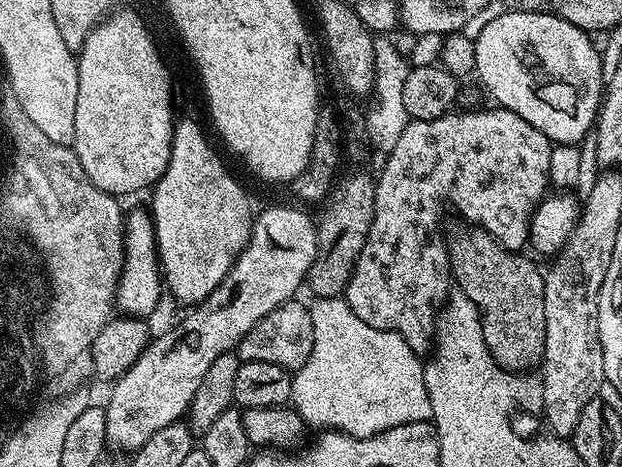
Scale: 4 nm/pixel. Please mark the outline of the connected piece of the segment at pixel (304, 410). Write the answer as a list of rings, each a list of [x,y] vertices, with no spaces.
[[[344,296],[316,298],[309,310],[311,323],[315,323],[315,347],[311,347],[311,359],[293,373],[291,387],[292,408],[305,420],[306,426],[321,425],[317,427],[352,437],[374,437],[391,427],[432,416],[429,396],[433,389],[426,389],[424,362],[401,335],[371,327],[359,319]]]

